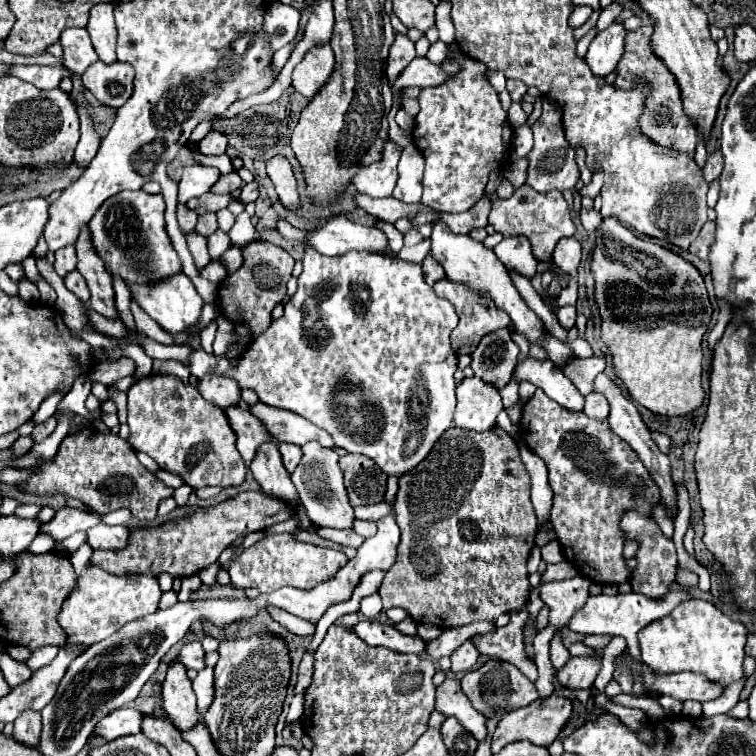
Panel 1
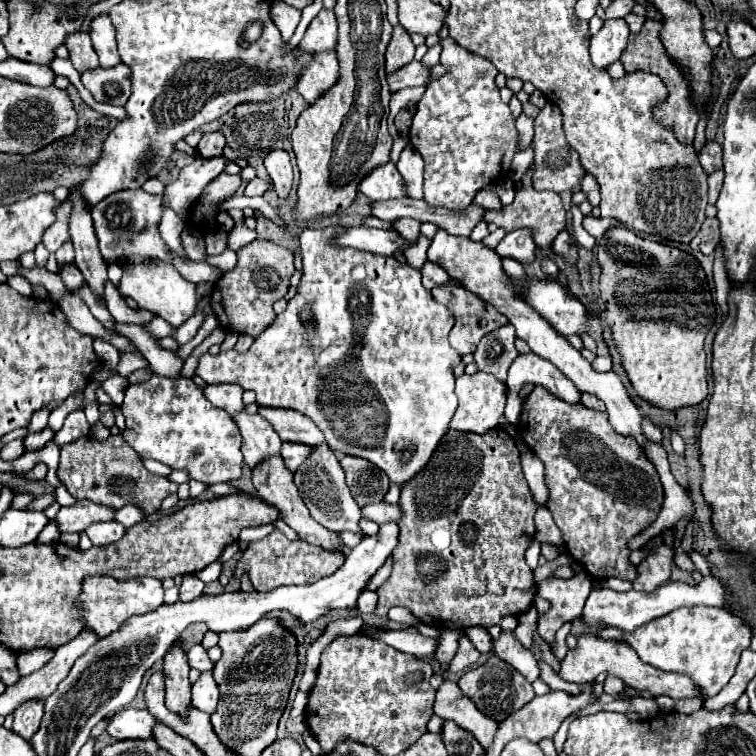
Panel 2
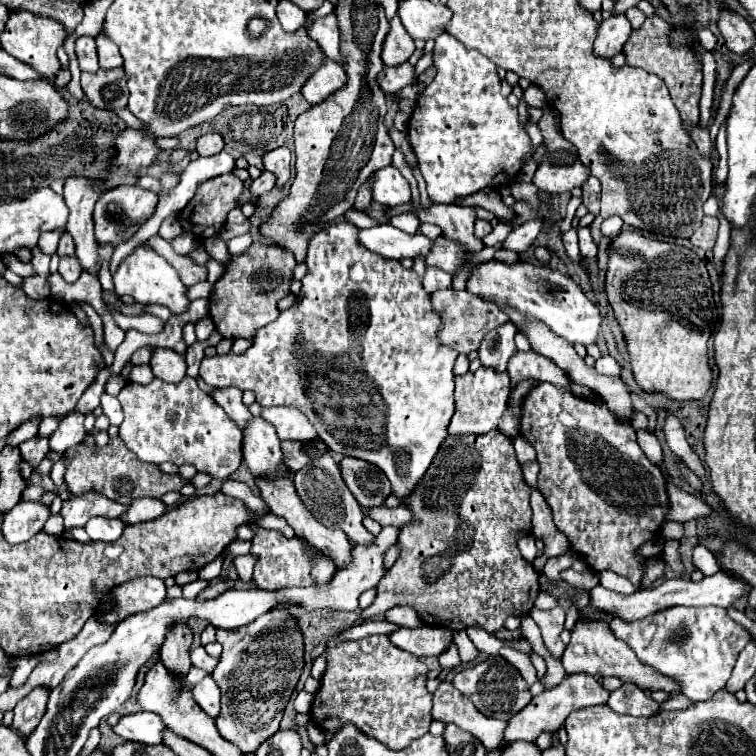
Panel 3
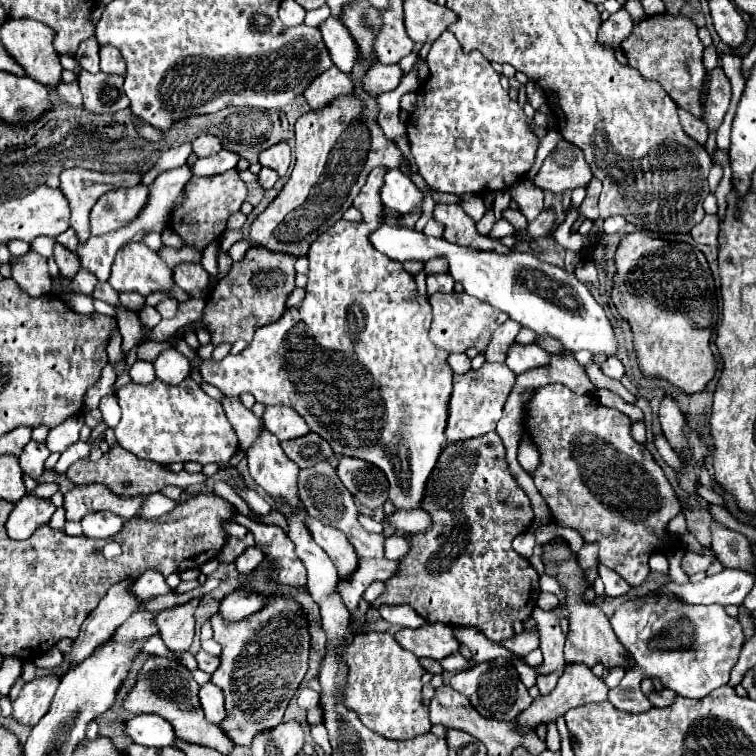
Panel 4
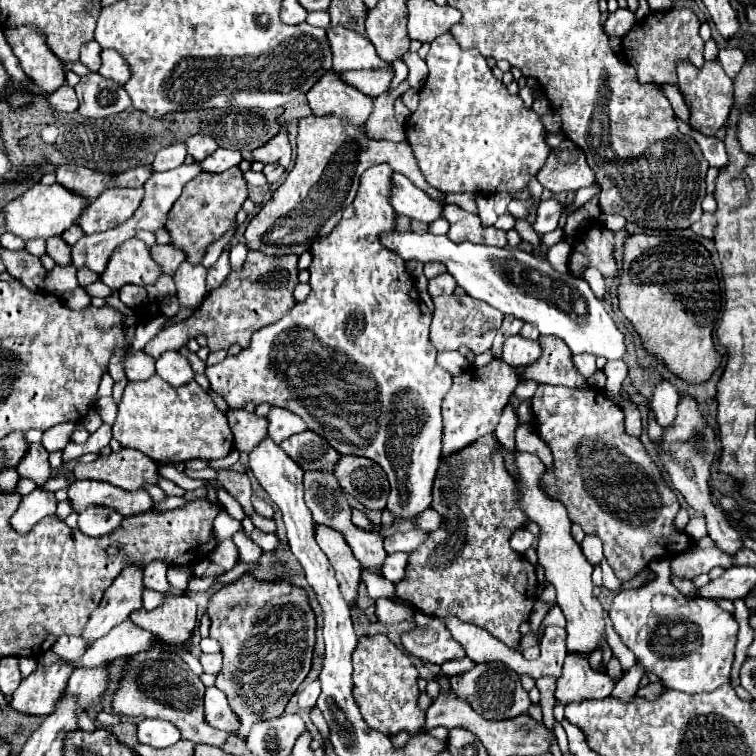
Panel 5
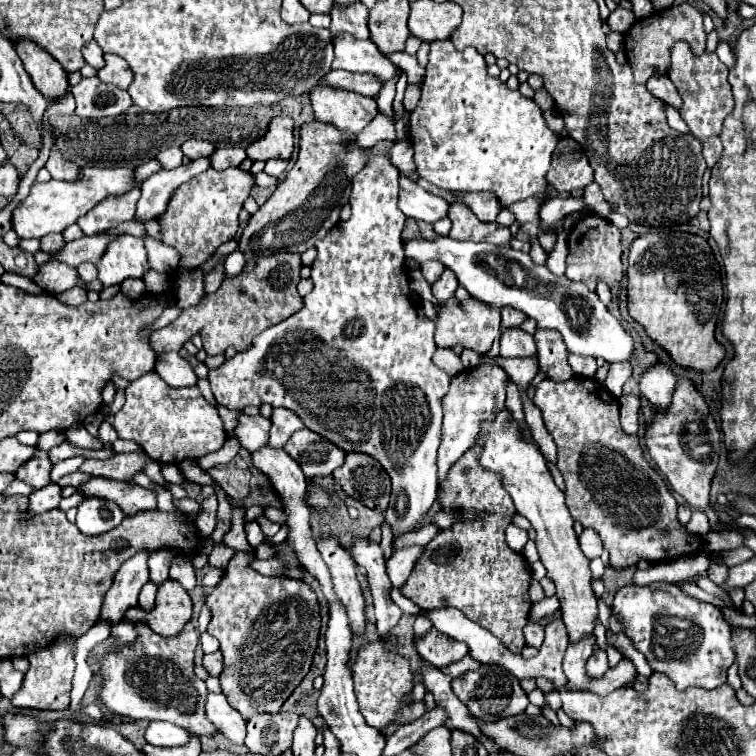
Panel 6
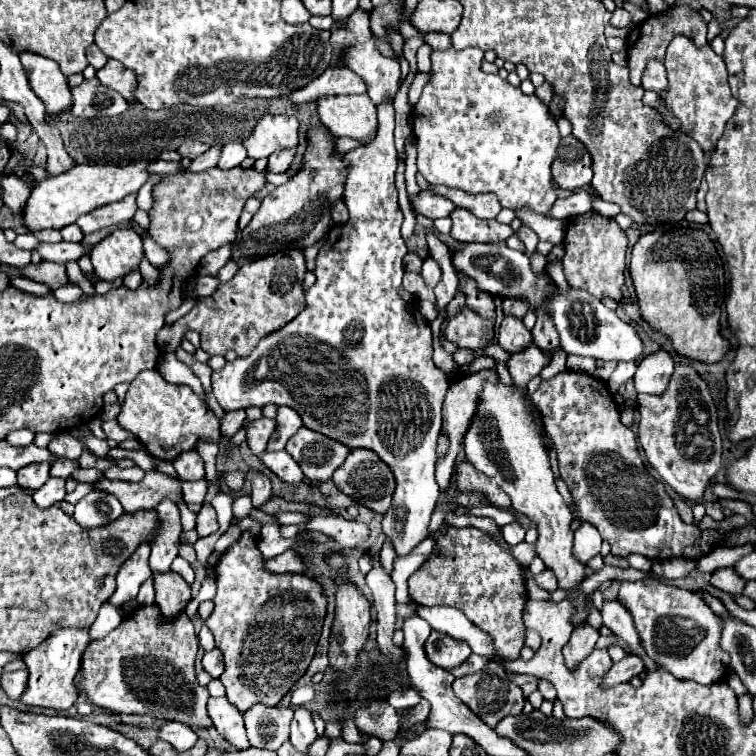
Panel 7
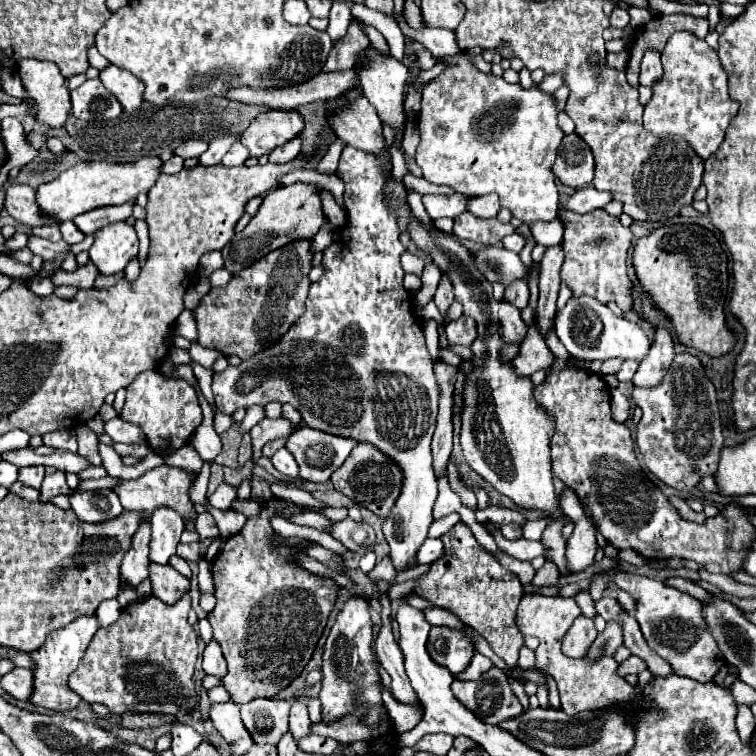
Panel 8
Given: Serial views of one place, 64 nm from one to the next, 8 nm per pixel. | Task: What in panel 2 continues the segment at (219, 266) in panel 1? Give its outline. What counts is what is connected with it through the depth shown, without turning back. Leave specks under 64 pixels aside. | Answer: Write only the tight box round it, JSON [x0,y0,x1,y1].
[174,254,218,284]

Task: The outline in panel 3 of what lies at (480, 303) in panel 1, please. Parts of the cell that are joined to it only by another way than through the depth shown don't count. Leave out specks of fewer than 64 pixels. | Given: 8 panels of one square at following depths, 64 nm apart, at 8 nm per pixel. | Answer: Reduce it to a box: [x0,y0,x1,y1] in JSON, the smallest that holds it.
[432,288,508,354]

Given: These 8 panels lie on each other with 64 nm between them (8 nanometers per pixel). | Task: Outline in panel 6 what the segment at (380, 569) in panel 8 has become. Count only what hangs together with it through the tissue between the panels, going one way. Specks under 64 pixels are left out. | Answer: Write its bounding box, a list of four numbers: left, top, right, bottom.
[380,521,393,560]

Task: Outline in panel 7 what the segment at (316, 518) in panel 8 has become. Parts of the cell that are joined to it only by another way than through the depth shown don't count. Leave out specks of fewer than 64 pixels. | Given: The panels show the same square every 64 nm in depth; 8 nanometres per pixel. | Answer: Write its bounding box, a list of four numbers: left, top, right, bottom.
[274,512,308,524]

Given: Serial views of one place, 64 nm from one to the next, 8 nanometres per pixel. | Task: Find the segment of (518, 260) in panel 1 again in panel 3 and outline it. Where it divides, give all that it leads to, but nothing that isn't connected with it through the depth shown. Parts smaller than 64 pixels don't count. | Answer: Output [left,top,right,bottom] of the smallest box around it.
[502,220,542,254]

